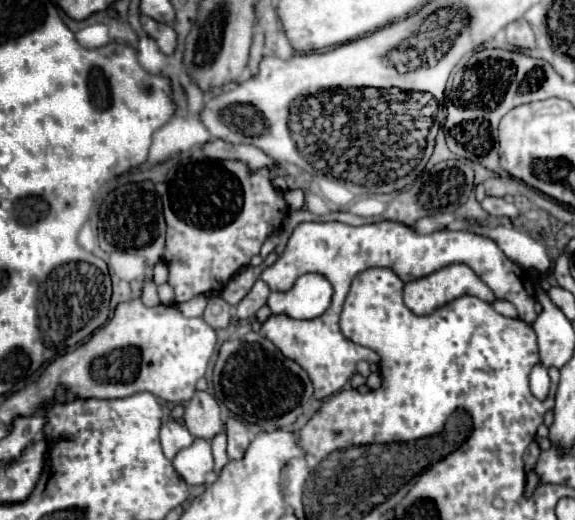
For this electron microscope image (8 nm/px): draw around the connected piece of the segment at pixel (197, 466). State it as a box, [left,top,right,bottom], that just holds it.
[171,440,213,484]

